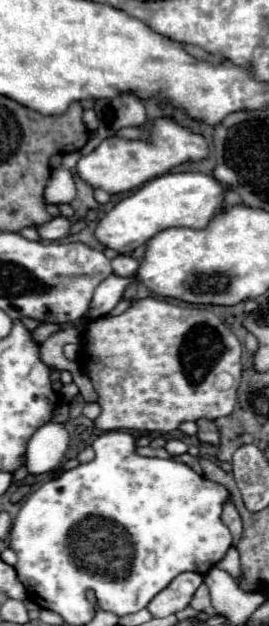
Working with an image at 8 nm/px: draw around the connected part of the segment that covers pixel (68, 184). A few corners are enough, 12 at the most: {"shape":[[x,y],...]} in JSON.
{"shape":[[78,152],[66,154],[44,191],[48,204],[74,198]]}

